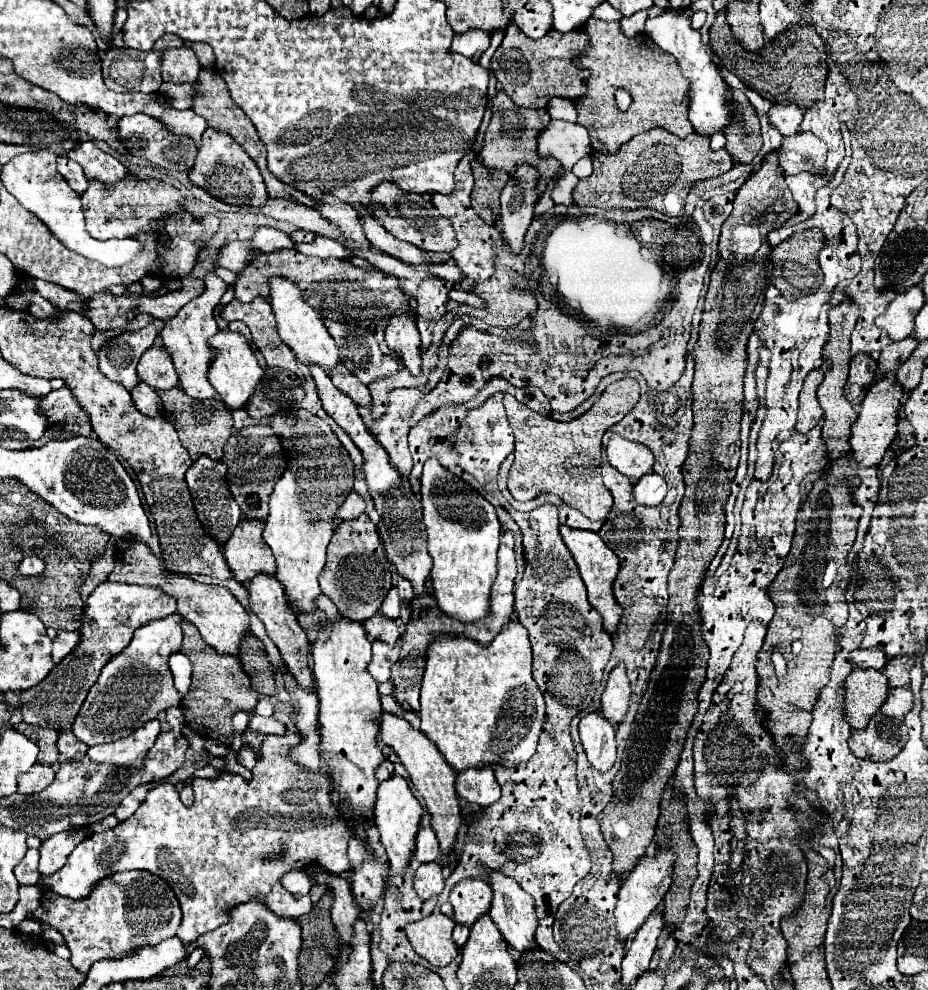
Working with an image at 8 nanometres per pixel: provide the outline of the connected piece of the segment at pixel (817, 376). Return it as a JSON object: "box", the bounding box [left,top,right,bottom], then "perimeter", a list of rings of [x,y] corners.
{"box":[796,369,824,433],"perimeter":[[[816,369],[816,371],[810,371],[804,381],[804,387],[800,391],[800,409],[798,409],[798,423],[796,423],[796,429],[800,433],[808,433],[824,415],[816,395],[822,379],[824,379],[824,373]]]}

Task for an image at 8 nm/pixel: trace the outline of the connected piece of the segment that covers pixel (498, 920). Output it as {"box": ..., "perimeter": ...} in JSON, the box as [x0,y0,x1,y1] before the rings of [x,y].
{"box":[490,873,536,953],"perimeter":[[[492,873],[490,877],[494,899],[490,905],[490,917],[498,925],[500,933],[506,937],[518,953],[536,947],[536,909],[534,899],[510,877],[502,873]]]}

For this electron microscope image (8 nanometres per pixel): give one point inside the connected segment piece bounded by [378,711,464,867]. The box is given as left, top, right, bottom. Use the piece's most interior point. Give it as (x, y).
(431, 776)

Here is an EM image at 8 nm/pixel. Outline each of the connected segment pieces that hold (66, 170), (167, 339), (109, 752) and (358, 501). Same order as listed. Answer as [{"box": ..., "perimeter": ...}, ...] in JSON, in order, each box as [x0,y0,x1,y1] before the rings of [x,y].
[{"box":[58,157,88,195],"perimeter":[[[58,157],[58,171],[62,173],[62,177],[68,181],[68,185],[78,193],[82,195],[86,189],[88,189],[88,179],[82,171],[82,167],[78,163],[74,163],[72,159],[68,157]]]},{"box":[160,273,228,399],"perimeter":[[[214,273],[206,275],[204,283],[206,283],[204,293],[198,295],[196,299],[192,299],[190,303],[186,303],[172,319],[164,321],[164,327],[160,331],[162,345],[170,351],[172,363],[176,367],[180,387],[186,391],[186,395],[190,395],[194,399],[212,399],[212,397],[216,397],[216,389],[208,383],[208,377],[206,377],[210,359],[214,357],[214,351],[208,347],[208,339],[218,331],[218,323],[216,323],[216,317],[212,315],[212,307],[218,305],[220,297],[224,295],[224,291],[228,287]]]},{"box":[88,719,160,765],"perimeter":[[[150,719],[136,731],[132,731],[128,737],[122,737],[108,745],[96,745],[88,749],[88,757],[98,763],[110,763],[110,765],[142,765],[144,753],[154,745],[156,737],[160,733],[160,721]]]},{"box":[336,491,366,519],"perimeter":[[[352,491],[352,493],[346,497],[346,501],[340,505],[340,509],[336,511],[336,517],[338,517],[338,519],[356,519],[360,513],[364,513],[364,509],[366,509],[364,499],[362,499],[358,493]]]}]

